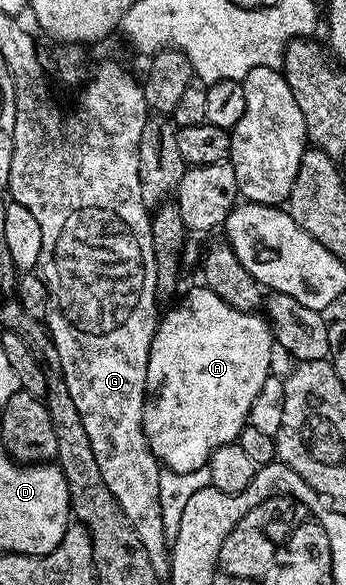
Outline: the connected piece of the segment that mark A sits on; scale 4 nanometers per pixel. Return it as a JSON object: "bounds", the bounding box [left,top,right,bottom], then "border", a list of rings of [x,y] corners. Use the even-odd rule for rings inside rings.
{"bounds":[143,285,275,473],"border":[[[204,285],[183,295],[178,307],[160,316],[153,335],[153,348],[147,361],[143,433],[162,468],[191,473],[206,466],[215,449],[240,440],[241,430],[249,422],[251,405],[255,405],[263,381],[271,377],[269,366],[273,363],[275,340],[268,322],[260,314],[231,309],[227,301],[219,301]]]}

